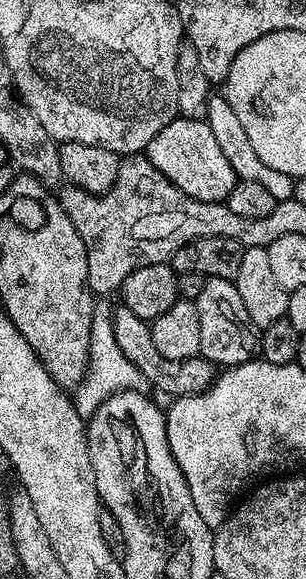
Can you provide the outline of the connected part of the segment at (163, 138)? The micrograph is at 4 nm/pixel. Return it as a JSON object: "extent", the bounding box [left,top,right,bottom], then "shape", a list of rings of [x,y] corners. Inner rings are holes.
{"extent":[144,116,240,202],"shape":[[[175,116],[167,126],[160,128],[160,132],[156,132],[156,136],[146,145],[144,153],[149,158],[150,163],[163,176],[172,180],[172,184],[176,184],[176,188],[180,188],[180,192],[184,192],[201,202],[225,202],[226,197],[232,192],[232,188],[240,181],[236,172],[232,172],[232,164],[228,164],[223,150],[218,147],[216,135],[212,132],[212,128],[201,118]]]}

